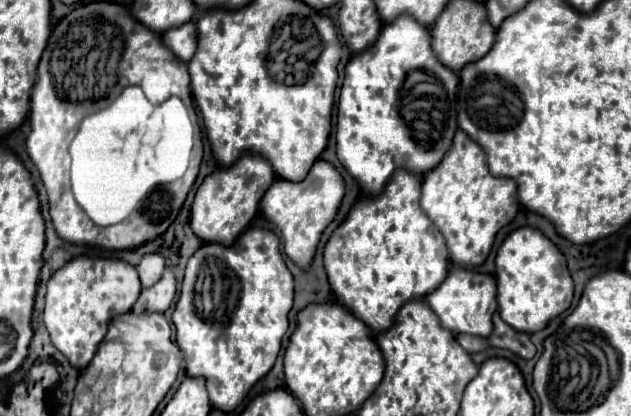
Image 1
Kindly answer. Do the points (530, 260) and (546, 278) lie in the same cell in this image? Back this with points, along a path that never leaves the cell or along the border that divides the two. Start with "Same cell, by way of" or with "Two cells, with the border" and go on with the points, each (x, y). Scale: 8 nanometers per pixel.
Same cell, by way of (541, 270)

